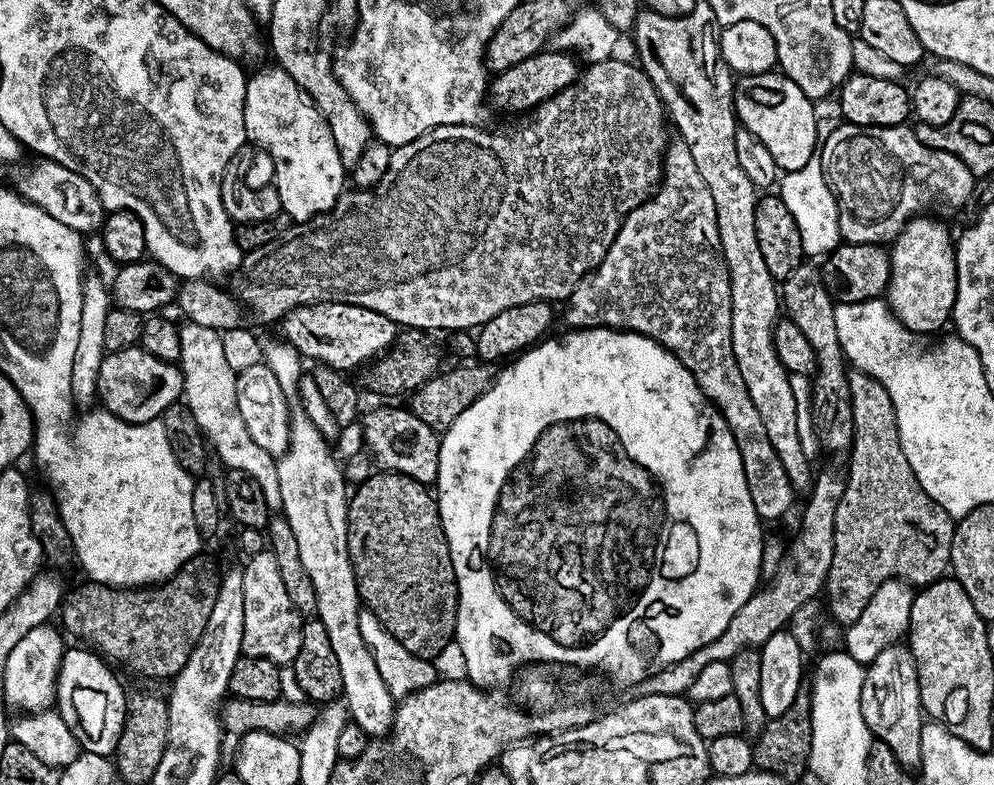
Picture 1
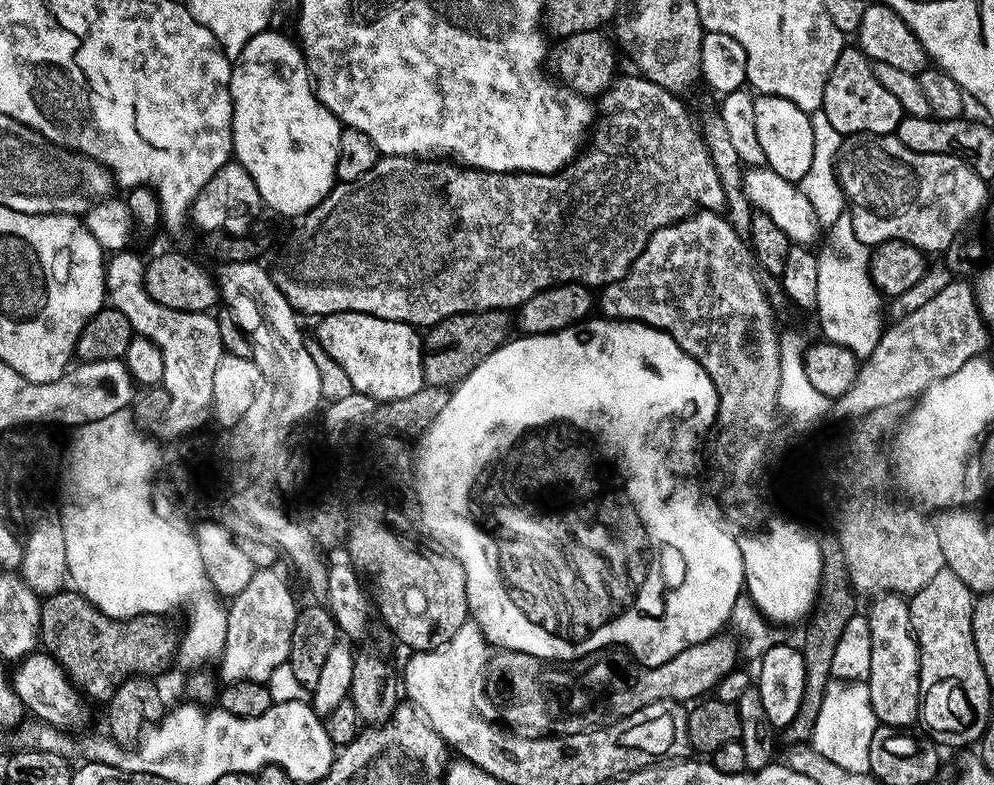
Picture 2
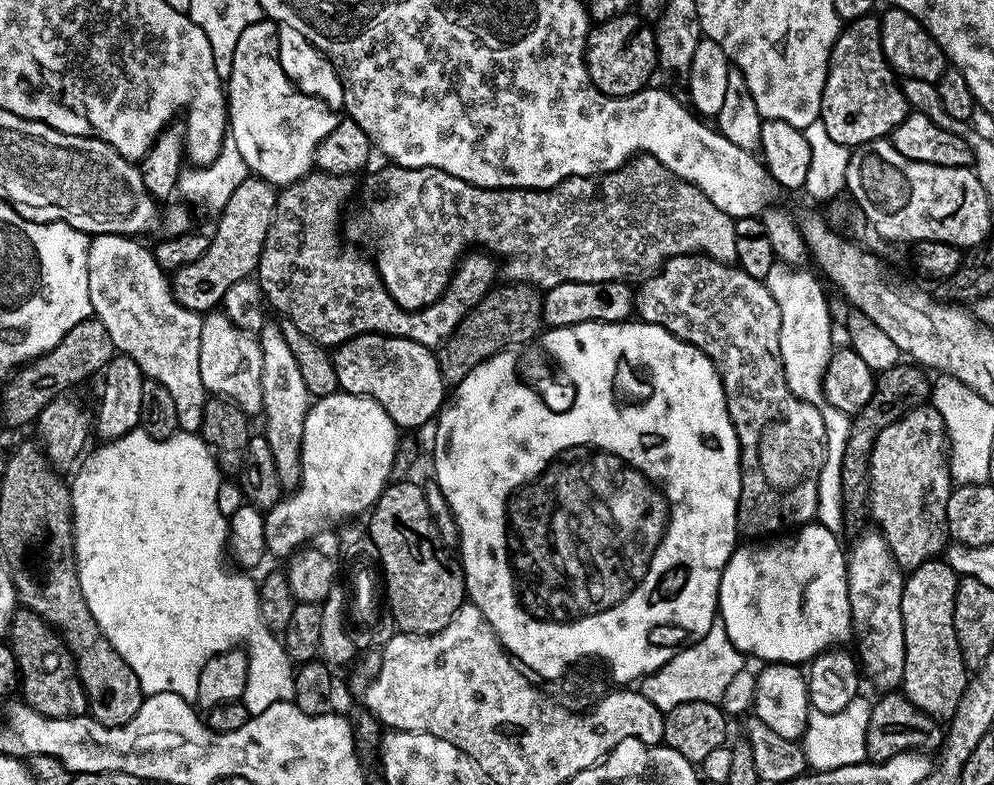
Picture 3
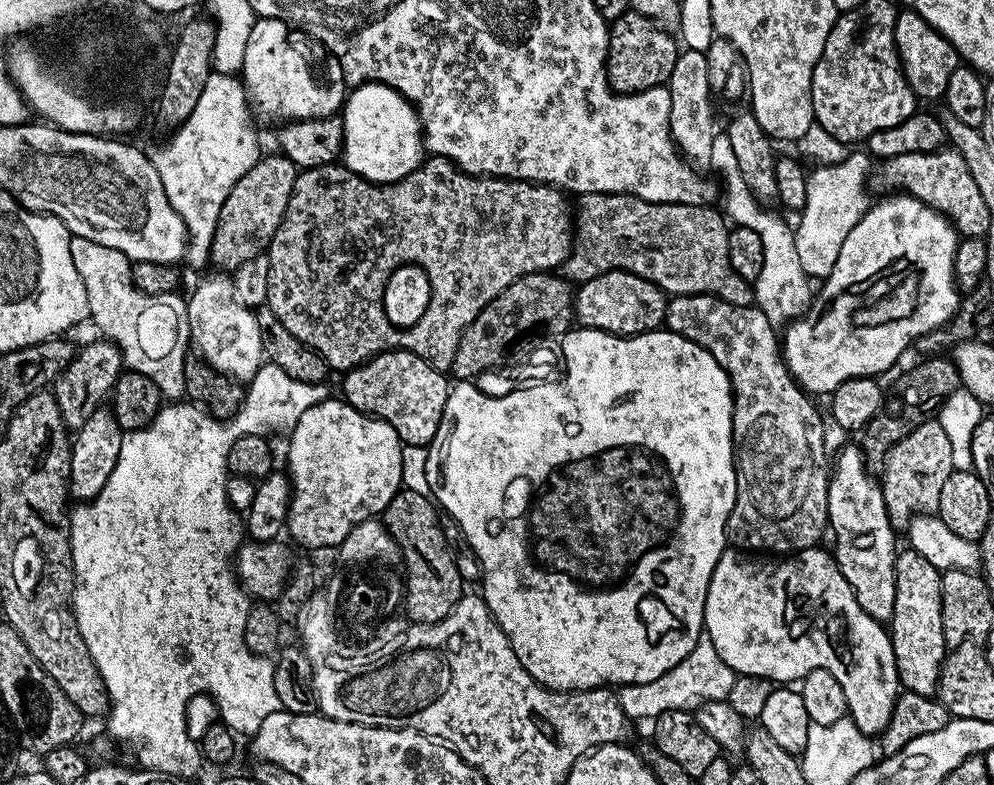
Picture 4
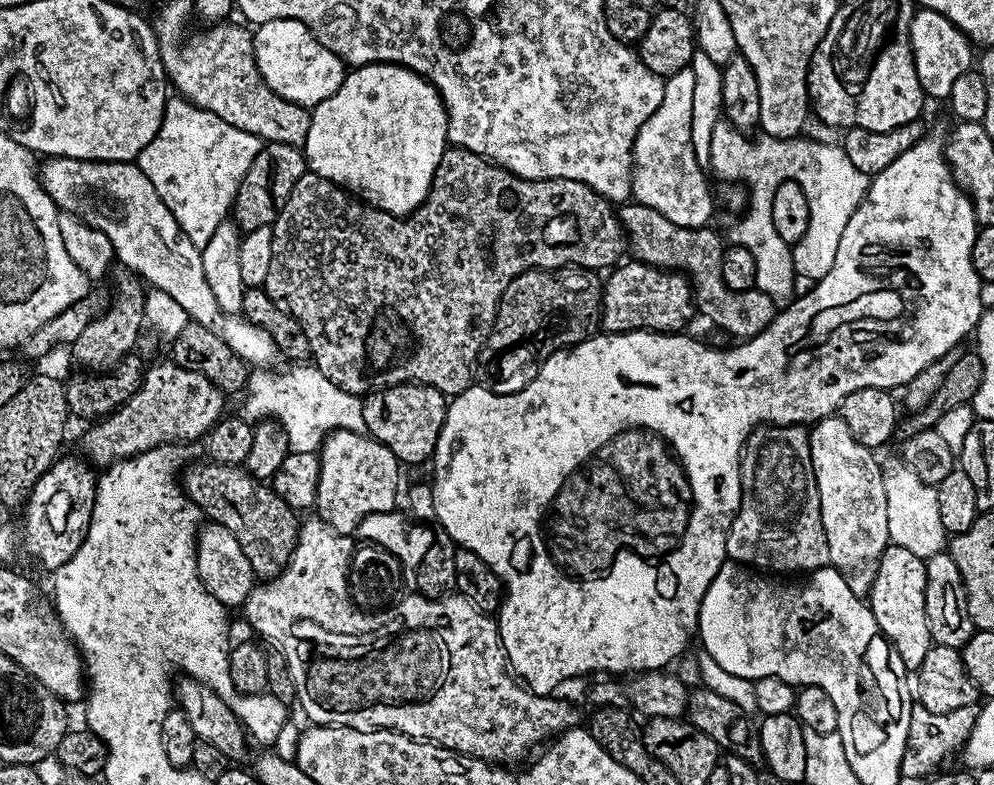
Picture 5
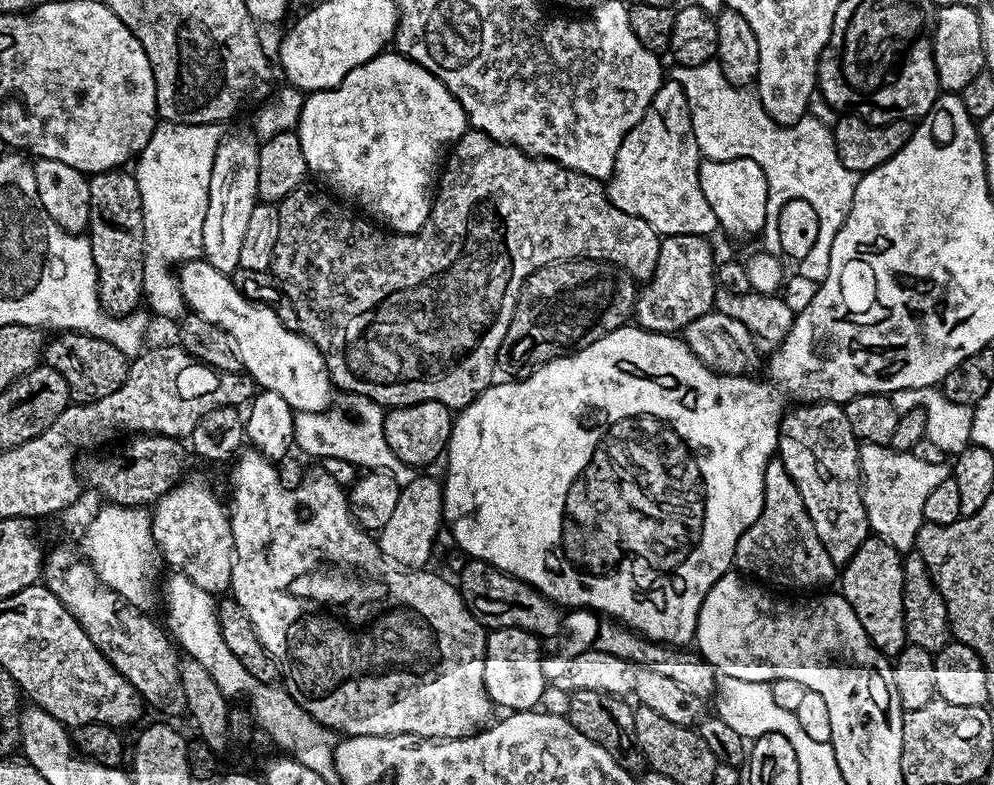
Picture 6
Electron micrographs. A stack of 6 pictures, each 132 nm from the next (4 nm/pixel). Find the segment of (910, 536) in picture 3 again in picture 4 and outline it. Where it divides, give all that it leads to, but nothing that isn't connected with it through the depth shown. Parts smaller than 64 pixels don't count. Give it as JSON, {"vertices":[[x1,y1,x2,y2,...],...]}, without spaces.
{"vertices":[[933,418,910,430,902,442,894,445,882,465,884,501,893,529,907,529,916,517,936,514,942,486,952,471,950,438,946,438,946,430,942,430,939,419]]}

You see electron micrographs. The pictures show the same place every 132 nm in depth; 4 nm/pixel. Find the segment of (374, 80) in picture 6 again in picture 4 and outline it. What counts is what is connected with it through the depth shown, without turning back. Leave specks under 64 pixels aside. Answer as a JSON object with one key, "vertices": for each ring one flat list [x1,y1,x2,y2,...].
{"vertices":[[358,84,347,93,342,105,344,151,342,163,371,184,393,184,426,159,420,116,400,92,385,84]]}

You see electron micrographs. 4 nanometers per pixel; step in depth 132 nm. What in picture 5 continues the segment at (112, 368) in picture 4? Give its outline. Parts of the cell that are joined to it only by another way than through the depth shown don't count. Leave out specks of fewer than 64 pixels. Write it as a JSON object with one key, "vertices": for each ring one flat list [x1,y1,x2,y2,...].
{"vertices":[[123,266,115,269,111,277,112,284,116,287,112,305,106,309,86,330,82,330,79,338,71,344,70,352,74,359,80,363,79,367,91,370,97,374,107,372,122,358,133,355,136,343,140,340,140,331,146,328,144,315,144,301,146,297,146,284,139,276]]}

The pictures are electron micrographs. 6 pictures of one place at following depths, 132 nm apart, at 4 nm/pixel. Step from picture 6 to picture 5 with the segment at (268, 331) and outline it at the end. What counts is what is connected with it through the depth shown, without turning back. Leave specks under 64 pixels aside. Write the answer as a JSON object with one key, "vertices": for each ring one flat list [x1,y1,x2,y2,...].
{"vertices":[[49,156,43,163,44,165,39,165,38,168,40,185,46,190,46,194,50,194,50,198,60,212,74,214,78,219,85,220,90,226,102,230,102,234,106,234,106,238,110,238,113,255,123,267,130,269,153,289,163,291,170,298,174,298,184,308,193,323,211,329,250,366,266,368,273,365,270,363,277,360,279,352,274,346,274,340,270,334,238,314,228,315,218,306,214,294,210,291,210,284,206,280,200,249,181,234,177,220,158,197,153,183,142,174,137,163,133,161,118,163,79,160,61,156]]}

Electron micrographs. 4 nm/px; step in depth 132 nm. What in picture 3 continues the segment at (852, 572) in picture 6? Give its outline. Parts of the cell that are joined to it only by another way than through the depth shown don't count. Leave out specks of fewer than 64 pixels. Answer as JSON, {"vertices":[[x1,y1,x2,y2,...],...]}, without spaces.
{"vertices":[[933,558,911,569,904,577,902,626,906,634,906,666,902,691,918,710,947,722,958,710,958,702,970,679,964,665,958,634,954,634,954,594,958,577,947,559]]}

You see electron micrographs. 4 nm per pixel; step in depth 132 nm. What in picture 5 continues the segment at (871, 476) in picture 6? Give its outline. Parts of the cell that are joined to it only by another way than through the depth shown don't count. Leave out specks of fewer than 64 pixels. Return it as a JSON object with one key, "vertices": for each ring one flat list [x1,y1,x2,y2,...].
{"vertices":[[900,458,883,461,882,487,886,490,886,526,889,541,918,554,921,558,938,556,945,551,946,533,939,514,935,487,922,482,922,478,918,478,918,474]]}

